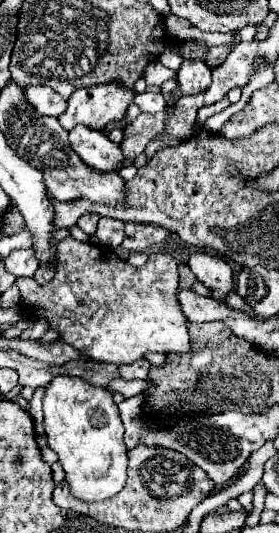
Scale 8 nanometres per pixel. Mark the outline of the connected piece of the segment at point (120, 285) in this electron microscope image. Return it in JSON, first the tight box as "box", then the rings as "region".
{"box":[16,236,192,364],"region":[[[72,236],[64,238],[58,242],[58,252],[62,254],[62,266],[56,270],[56,276],[54,280],[50,280],[50,284],[36,284],[34,278],[18,278],[16,280],[16,286],[20,288],[20,296],[28,302],[28,310],[36,316],[36,318],[48,318],[50,320],[50,326],[56,328],[62,336],[64,342],[72,344],[78,352],[82,352],[84,356],[96,360],[96,362],[110,362],[110,364],[132,364],[140,358],[144,358],[146,352],[164,352],[164,354],[180,354],[180,352],[186,352],[186,350],[192,350],[192,340],[190,340],[190,334],[188,334],[188,318],[184,316],[184,312],[180,310],[180,302],[178,302],[178,282],[180,282],[180,276],[178,276],[178,262],[170,256],[170,254],[164,254],[164,252],[154,252],[148,256],[148,262],[142,266],[142,268],[134,268],[130,266],[126,260],[120,260],[120,258],[114,258],[114,252],[112,250],[106,250],[104,246],[94,246],[94,244],[88,244],[88,242],[78,242],[74,240]]]}

